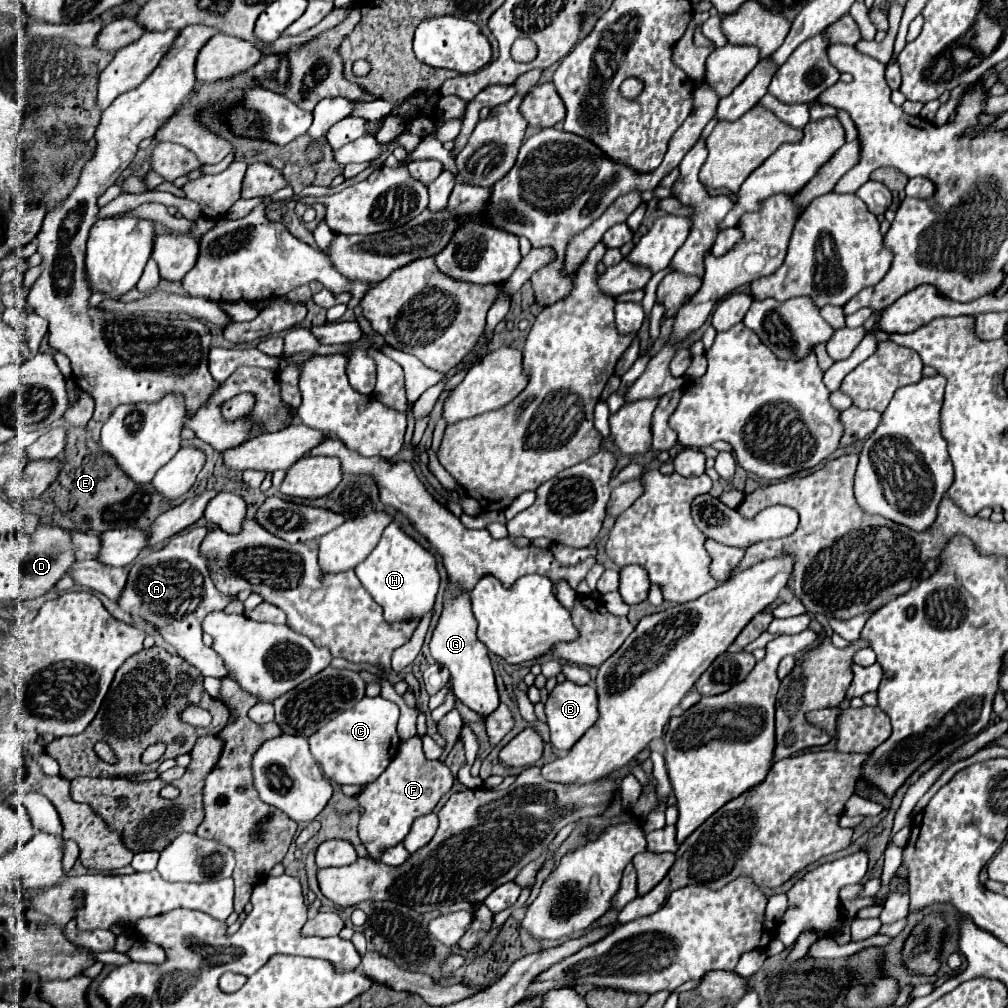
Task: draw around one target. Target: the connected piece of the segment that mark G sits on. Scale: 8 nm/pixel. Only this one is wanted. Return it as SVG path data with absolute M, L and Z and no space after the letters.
M446 590L444 612L438 620L434 634L432 634L430 652L432 652L434 660L442 662L450 670L454 696L464 706L468 706L472 712L476 712L484 718L490 716L498 708L500 700L498 700L498 692L496 692L496 684L494 684L494 672L490 666L486 646L476 638L476 620L474 620L474 614L470 610L468 594L460 594L458 598L450 600L448 590Z

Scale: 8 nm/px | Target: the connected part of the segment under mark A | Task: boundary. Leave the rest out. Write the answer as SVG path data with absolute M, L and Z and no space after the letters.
M196 526L188 532L180 532L168 540L168 544L156 552L150 552L146 558L136 560L130 570L126 590L118 600L120 608L130 612L134 620L146 620L154 624L166 642L170 642L178 654L196 666L204 676L228 678L228 668L216 652L202 642L200 622L212 610L222 610L228 606L228 596L216 590L210 578L190 578L190 576L210 576L208 558L202 556L200 544L208 534L208 526Z

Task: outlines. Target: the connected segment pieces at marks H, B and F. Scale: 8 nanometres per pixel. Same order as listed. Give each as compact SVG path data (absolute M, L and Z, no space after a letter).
M392 522L376 550L356 566L356 576L360 578L366 592L382 606L384 618L388 622L420 620L434 606L434 598L440 586L440 574L436 568L436 558L426 548L422 548L414 538L410 538L398 522Z
M568 680L558 684L554 688L554 692L546 700L546 716L548 716L552 744L558 750L566 750L568 752L584 736L584 732L598 720L596 690L592 686L578 686L578 684L568 682Z
M418 736L402 742L396 758L386 768L384 776L368 784L364 792L356 796L358 804L364 808L358 824L358 834L368 850L368 856L380 862L382 852L400 844L418 816L424 816L436 808L440 798L452 788L452 782L454 778L446 764L438 760L428 760L424 756L422 740Z

